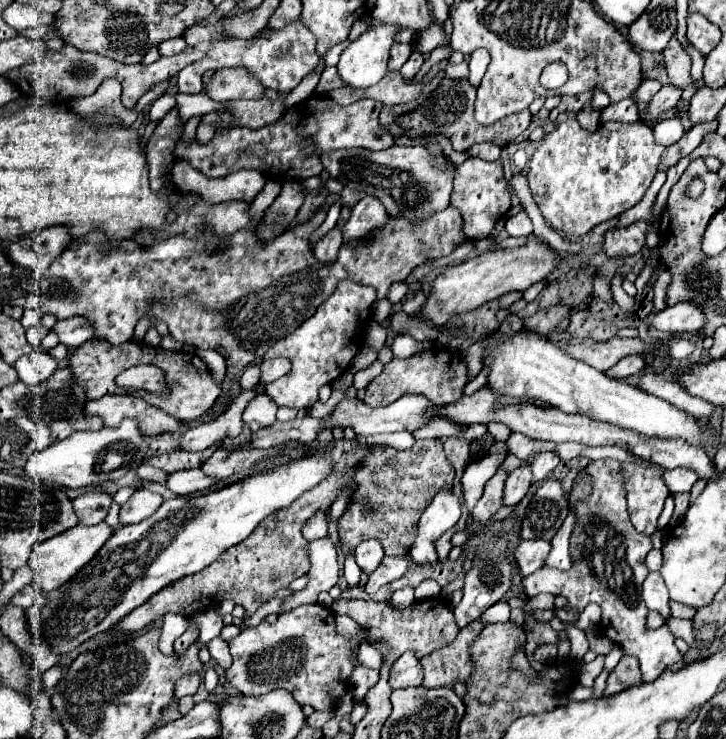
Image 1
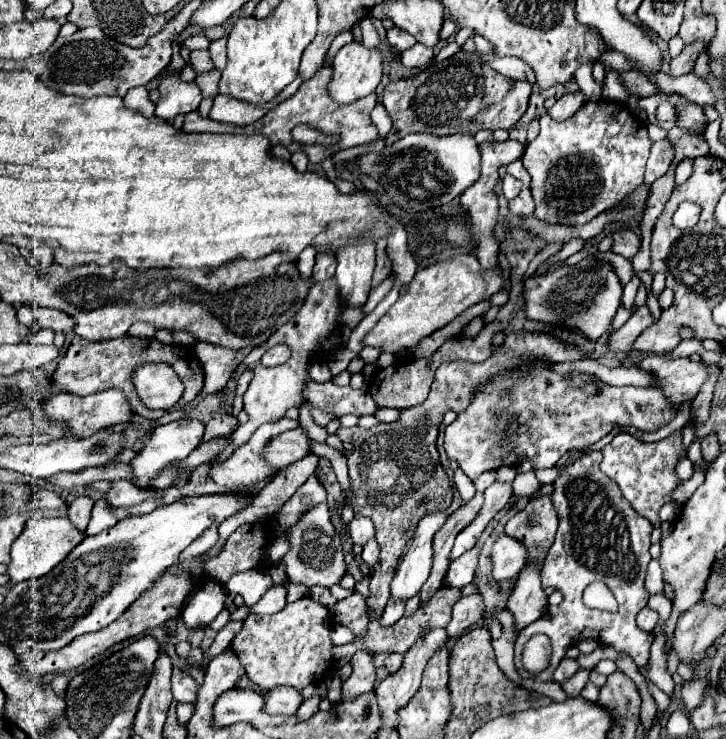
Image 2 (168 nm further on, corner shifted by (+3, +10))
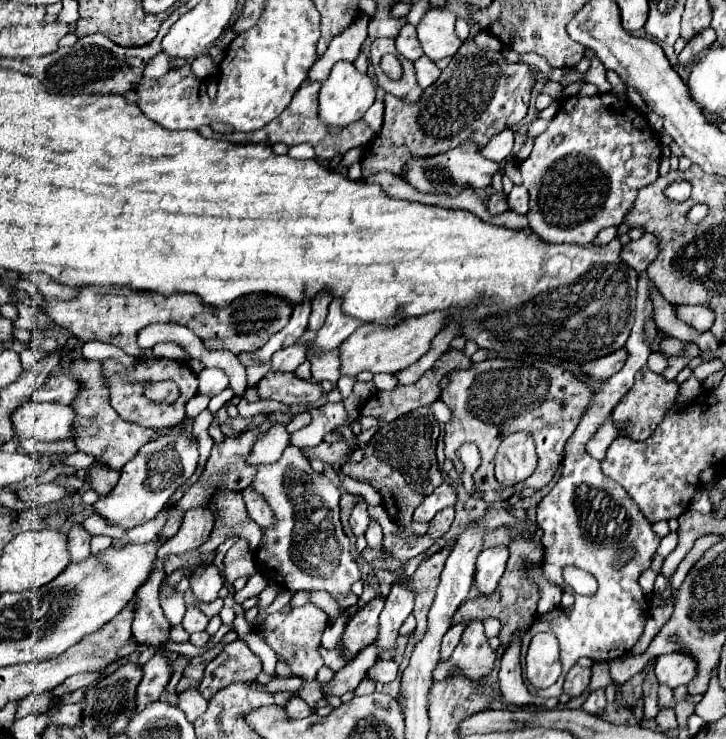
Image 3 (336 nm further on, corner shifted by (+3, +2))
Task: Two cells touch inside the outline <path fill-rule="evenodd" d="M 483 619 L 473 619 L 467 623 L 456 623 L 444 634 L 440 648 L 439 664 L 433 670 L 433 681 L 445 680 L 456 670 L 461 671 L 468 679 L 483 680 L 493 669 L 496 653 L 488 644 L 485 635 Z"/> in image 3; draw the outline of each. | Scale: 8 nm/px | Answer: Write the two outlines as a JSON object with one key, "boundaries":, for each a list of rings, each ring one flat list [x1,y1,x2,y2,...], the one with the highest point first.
{"boundaries":[[[483,619,467,621,452,656,433,670,433,681,445,680,456,670,468,676,468,679,483,680,493,669,496,660,496,653,488,645,489,638,484,634]],[[456,623,451,625,451,628,444,634,442,638,441,648,440,648,440,658,439,663,448,660,448,657,452,656,456,645,460,642,462,631,464,631,467,623]]]}

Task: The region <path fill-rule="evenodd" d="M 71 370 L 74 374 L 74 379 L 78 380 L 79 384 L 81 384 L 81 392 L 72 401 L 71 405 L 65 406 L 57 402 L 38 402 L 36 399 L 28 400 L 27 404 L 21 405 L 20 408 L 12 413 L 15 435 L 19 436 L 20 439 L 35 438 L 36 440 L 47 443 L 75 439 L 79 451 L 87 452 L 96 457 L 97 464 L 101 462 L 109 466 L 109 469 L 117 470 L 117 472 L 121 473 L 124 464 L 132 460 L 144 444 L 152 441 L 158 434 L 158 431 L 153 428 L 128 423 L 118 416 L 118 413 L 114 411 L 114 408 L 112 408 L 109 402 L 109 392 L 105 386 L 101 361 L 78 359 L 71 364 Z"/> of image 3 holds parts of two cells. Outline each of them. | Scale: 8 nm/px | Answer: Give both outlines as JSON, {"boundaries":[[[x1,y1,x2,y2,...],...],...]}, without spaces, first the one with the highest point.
{"boundaries":[[[78,359,71,364,71,370,74,379,81,384,80,394,71,403,72,408,76,411,73,435,77,448,81,452,87,452,96,457,97,464,101,462,109,466,109,469,121,473,124,464,132,460,144,444,152,441,158,431,128,423,118,416,109,402,109,392,105,386,101,361]],[[28,400,12,413,13,430,20,439,35,438,42,442,74,439,76,411,71,405]]]}

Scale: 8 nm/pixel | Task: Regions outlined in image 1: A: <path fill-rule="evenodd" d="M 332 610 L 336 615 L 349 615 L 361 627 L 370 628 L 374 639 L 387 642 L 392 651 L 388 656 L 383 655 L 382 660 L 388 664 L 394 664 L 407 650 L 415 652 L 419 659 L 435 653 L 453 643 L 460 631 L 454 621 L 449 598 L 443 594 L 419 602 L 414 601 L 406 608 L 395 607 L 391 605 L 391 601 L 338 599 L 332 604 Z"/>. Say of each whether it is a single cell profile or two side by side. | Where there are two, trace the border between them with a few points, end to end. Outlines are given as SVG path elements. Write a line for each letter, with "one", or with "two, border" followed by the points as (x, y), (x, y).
A: one

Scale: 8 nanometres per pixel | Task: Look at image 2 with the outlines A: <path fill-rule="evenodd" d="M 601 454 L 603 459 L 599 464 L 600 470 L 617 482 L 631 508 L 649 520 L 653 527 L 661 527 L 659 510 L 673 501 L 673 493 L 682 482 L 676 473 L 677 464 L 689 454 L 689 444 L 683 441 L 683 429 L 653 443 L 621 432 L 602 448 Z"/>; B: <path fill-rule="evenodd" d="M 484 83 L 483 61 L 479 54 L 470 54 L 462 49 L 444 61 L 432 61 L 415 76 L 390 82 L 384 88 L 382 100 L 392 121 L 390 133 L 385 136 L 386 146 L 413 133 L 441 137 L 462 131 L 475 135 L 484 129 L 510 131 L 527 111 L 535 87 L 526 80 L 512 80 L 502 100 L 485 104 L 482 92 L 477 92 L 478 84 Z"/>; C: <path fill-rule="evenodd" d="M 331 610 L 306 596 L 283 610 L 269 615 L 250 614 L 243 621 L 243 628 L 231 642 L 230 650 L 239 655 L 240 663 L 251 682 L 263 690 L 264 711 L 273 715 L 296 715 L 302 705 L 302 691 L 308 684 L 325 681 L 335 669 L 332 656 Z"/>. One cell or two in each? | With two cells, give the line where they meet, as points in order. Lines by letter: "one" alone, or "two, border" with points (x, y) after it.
A: one
B: one
C: two, border (263, 691), (280, 685), (287, 685), (299, 691)

